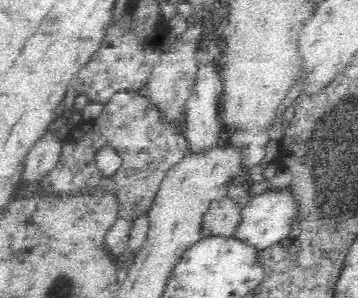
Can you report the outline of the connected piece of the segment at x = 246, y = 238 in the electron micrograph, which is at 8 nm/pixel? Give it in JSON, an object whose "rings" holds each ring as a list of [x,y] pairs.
{"rings":[[[288,189],[252,195],[245,207],[241,208],[241,222],[237,224],[237,228],[233,232],[233,241],[259,253],[289,236],[290,225],[296,218],[297,211],[295,211],[292,200],[288,196]]]}

